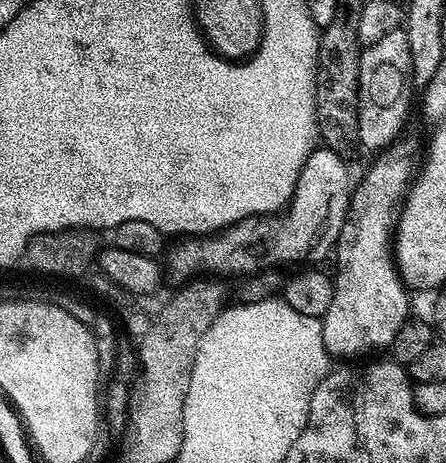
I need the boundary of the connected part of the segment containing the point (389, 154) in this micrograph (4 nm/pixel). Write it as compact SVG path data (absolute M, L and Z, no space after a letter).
M401 134L393 144L379 153L380 156L364 172L361 180L355 181L348 202L348 217L344 219L342 230L336 239L334 261L334 302L322 318L322 342L329 357L360 356L363 352L372 352L375 348L387 349L410 319L408 313L409 289L401 279L400 270L394 255L394 237L400 225L400 215L408 203L409 193L420 175L426 159L426 144L416 136Z

